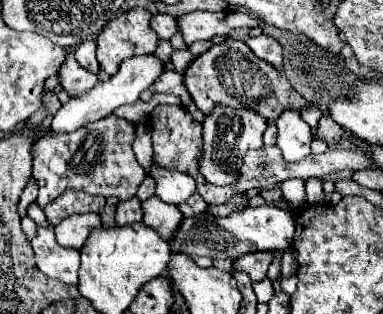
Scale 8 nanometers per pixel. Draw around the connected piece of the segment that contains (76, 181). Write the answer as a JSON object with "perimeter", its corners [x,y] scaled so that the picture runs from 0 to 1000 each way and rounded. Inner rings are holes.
{"perimeter":[[[295,363],[201,420],[123,420],[86,459],[86,567],[102,580],[102,656],[123,656],[175,599],[227,618],[305,624],[311,637],[347,631],[358,592],[384,561],[342,471],[347,446],[347,395]]]}

